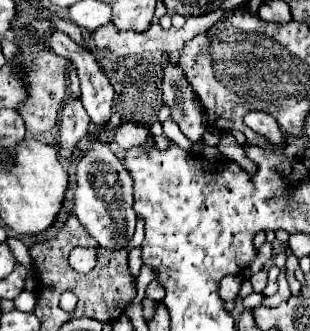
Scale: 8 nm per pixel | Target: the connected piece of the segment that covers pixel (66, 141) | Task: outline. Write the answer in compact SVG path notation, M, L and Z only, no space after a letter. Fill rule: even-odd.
M67 97L63 101L59 123L61 123L61 129L59 129L59 145L61 145L61 151L59 153L61 153L61 157L67 159L75 151L77 141L87 135L89 123L91 123L89 121L89 115L85 113L85 109L81 105L81 99Z

